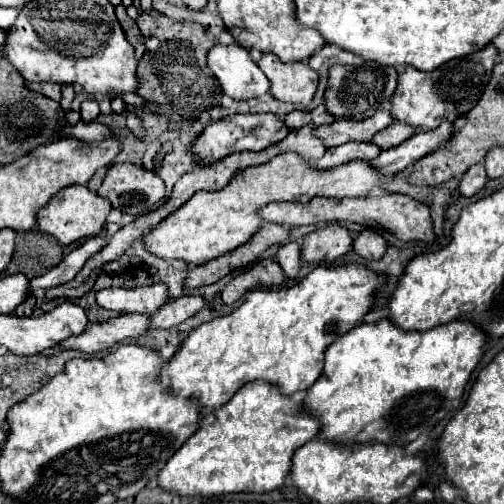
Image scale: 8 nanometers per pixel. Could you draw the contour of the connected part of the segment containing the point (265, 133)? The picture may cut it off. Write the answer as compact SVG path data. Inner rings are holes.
M234 114L234 116L226 116L218 122L212 122L210 126L206 126L194 138L190 152L194 154L194 162L198 166L208 166L234 152L246 152L246 150L260 152L260 150L284 140L288 132L290 132L290 128L284 126L284 122L274 114Z

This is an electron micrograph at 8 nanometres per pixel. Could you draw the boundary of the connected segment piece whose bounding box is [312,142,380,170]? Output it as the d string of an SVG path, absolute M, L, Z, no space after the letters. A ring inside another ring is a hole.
M346 142L344 146L336 146L332 150L326 150L326 154L322 158L312 162L312 168L330 170L330 168L342 166L352 160L366 160L368 162L368 160L376 158L376 154L380 154L380 148L372 146L370 142Z

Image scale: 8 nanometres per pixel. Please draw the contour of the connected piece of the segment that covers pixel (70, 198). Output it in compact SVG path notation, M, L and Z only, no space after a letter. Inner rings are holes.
M68 186L60 190L56 196L52 196L52 200L42 210L38 210L36 224L40 230L54 236L58 242L72 244L80 238L90 238L98 234L104 228L110 210L112 206L108 206L108 200L100 198L96 192L90 192L86 186Z

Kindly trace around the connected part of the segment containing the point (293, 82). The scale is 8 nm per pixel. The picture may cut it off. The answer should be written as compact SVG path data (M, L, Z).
M264 52L258 68L270 80L270 94L276 100L302 106L310 104L318 86L318 74L306 62L284 64L274 54Z

